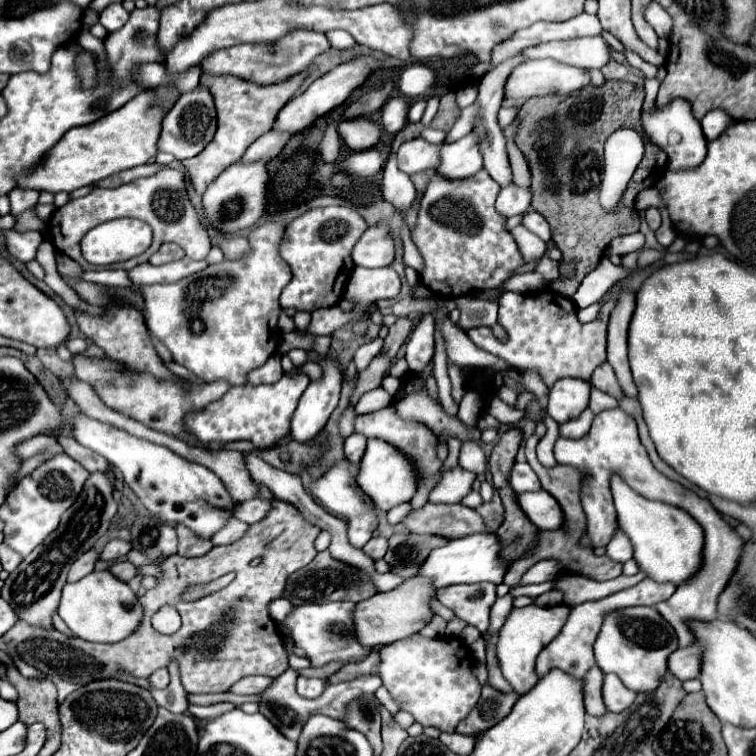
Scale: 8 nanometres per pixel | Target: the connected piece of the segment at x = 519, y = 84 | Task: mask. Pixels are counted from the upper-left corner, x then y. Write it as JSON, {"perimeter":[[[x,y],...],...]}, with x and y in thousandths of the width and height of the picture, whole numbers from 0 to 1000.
{"perimeter":[[[705,78],[689,83],[671,104],[668,128],[708,126],[755,126],[782,110],[779,94],[745,86],[729,78]]]}

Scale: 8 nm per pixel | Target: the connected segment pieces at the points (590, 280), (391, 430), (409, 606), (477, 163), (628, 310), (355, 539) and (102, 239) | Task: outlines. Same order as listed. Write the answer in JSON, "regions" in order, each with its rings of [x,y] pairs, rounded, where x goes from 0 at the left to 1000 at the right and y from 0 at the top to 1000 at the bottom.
{"regions":[[[[798,340],[787,358],[771,369],[757,393],[757,398],[763,409],[771,409],[792,399],[811,377],[821,373],[832,362],[832,358],[823,352],[815,352]]],[[[522,533],[507,538],[507,541],[496,544],[496,546],[475,549],[470,554],[470,570],[483,575],[485,581],[501,578],[501,581],[528,591],[533,599],[538,599],[552,612],[552,618],[560,623],[560,634],[570,631],[575,623],[583,620],[583,610],[578,604],[578,578],[575,578],[575,573],[570,573],[570,567],[565,567],[565,562],[560,562],[554,557],[538,557],[538,554],[528,552],[522,546]]],[[[544,763],[528,774],[528,779],[517,779],[512,784],[499,784],[491,792],[483,792],[472,798],[470,806],[470,835],[478,853],[499,856],[499,853],[515,853],[528,845],[536,845],[546,837],[554,837],[570,819],[573,806],[567,803],[570,790],[575,790],[575,774],[565,769],[565,763]]],[[[628,173],[618,176],[602,189],[591,189],[583,202],[583,218],[578,229],[591,237],[615,237],[639,224],[639,208],[634,202],[634,187]]],[[[821,385],[816,393],[816,406],[806,422],[806,443],[803,443],[803,480],[811,485],[819,512],[824,515],[827,525],[840,528],[843,512],[837,507],[832,478],[829,478],[829,435],[840,409],[840,388]]],[[[451,607],[446,610],[435,623],[430,623],[422,634],[417,634],[411,639],[411,655],[425,663],[425,668],[435,676],[435,668],[440,671],[440,679],[446,679],[451,687],[459,689],[459,700],[462,700],[462,718],[467,724],[480,724],[488,713],[491,705],[499,700],[501,694],[501,684],[499,684],[499,673],[496,668],[485,665],[485,657],[480,649],[475,649],[472,642],[472,626],[475,626],[475,615]]],[[[184,290],[131,295],[107,316],[107,335],[123,351],[147,351],[187,337],[200,324],[200,300]]]]}

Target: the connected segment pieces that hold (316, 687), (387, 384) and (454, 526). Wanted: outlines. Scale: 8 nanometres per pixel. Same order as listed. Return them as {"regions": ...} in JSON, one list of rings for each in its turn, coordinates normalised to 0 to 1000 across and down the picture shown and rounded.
{"regions":[[[[396,896],[393,898],[393,917],[403,925],[417,925],[427,917],[430,911],[430,901],[427,898],[409,898],[409,896]]],[[[512,496],[512,499],[507,501],[507,509],[504,509],[504,512],[507,512],[517,525],[522,525],[522,520],[525,520],[525,517],[530,515],[530,509],[533,509],[530,504],[533,504],[530,499],[517,499],[517,496]]],[[[562,665],[554,676],[546,676],[536,687],[536,694],[546,705],[575,705],[594,713],[647,702],[636,681],[628,673],[612,668]]]]}

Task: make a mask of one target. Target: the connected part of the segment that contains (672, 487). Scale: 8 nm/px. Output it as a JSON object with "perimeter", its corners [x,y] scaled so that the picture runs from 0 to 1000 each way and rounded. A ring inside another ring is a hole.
{"perimeter":[[[819,538],[795,544],[792,549],[787,549],[784,565],[774,578],[769,578],[769,581],[739,578],[731,599],[734,599],[737,612],[758,615],[771,626],[769,663],[771,663],[771,673],[776,681],[776,708],[779,708],[779,716],[784,724],[803,724],[803,718],[808,716],[808,710],[816,700],[816,684],[813,684],[813,671],[808,663],[808,649],[803,649],[806,631],[811,626],[819,626],[851,657],[880,663],[880,665],[906,673],[933,700],[930,745],[927,745],[925,755],[919,758],[919,763],[911,763],[906,769],[906,774],[898,774],[896,784],[890,784],[882,795],[869,798],[869,803],[866,803],[872,808],[872,813],[882,824],[888,824],[888,829],[893,832],[893,837],[898,843],[898,856],[917,853],[919,843],[909,832],[909,821],[911,819],[925,819],[925,821],[948,819],[948,790],[951,790],[954,779],[962,774],[962,769],[967,766],[967,761],[978,745],[983,713],[970,702],[970,697],[951,681],[951,676],[938,663],[927,660],[922,652],[903,644],[901,639],[882,634],[877,626],[872,626],[866,620],[866,615],[861,612],[861,607],[856,602],[856,594],[845,583],[845,570],[843,570],[840,554],[832,552]],[[774,623],[782,626],[782,634],[774,631]]]}

